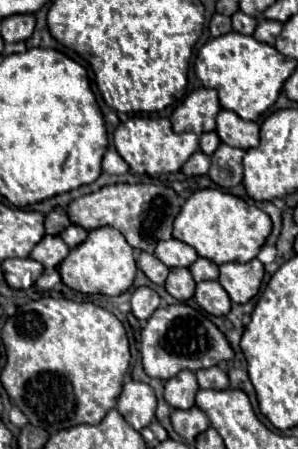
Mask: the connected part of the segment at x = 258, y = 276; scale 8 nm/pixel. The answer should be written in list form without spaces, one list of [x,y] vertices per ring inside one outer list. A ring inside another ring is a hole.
[[[257,259],[249,263],[219,265],[219,283],[229,293],[233,303],[247,303],[259,293],[263,281],[263,265]]]

